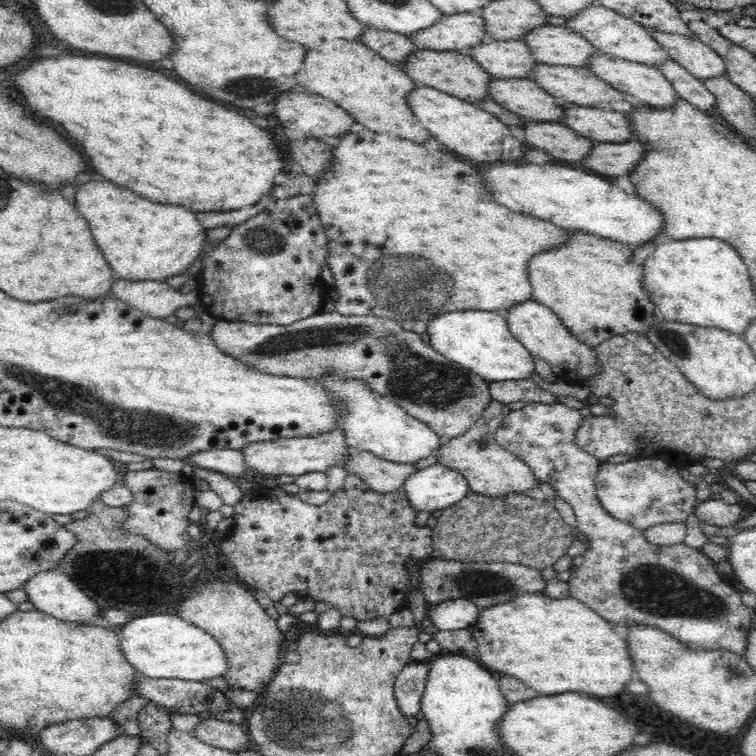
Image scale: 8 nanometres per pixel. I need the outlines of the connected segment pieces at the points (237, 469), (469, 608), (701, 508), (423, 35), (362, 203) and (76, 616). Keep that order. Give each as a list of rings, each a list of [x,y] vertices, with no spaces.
[[[214,448],[206,452],[190,454],[186,459],[192,466],[222,472],[230,476],[242,476],[246,472],[246,463],[242,450]]]
[[[456,598],[429,606],[427,617],[436,630],[458,630],[473,625],[478,618],[479,610],[471,600]]]
[[[707,499],[698,500],[693,506],[693,512],[699,522],[725,527],[738,522],[742,516],[742,507],[728,504],[720,499]]]
[[[443,15],[438,22],[408,37],[418,49],[466,52],[474,45],[491,40],[483,23],[478,15]]]
[[[354,123],[350,130],[340,137],[340,142],[331,150],[330,170],[324,171],[315,179],[311,192],[320,227],[326,231],[327,263],[334,277],[333,288],[338,292],[335,311],[344,316],[376,316],[392,320],[423,320],[436,318],[438,315],[455,310],[484,310],[506,312],[507,308],[519,302],[531,300],[531,286],[528,282],[526,265],[528,259],[540,251],[563,245],[567,241],[567,230],[556,227],[550,222],[520,214],[496,204],[486,192],[480,174],[476,168],[468,168],[464,162],[454,160],[453,153],[444,153],[429,145],[421,145],[409,140],[396,138],[390,133],[377,133],[366,130],[361,124]]]
[[[58,571],[34,574],[23,588],[40,612],[64,622],[84,624],[84,620],[101,617],[103,611],[76,582]]]

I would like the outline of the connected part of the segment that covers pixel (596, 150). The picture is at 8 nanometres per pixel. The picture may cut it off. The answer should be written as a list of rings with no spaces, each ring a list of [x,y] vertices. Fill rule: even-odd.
[[[636,139],[625,143],[597,142],[581,160],[590,173],[614,179],[628,175],[643,155],[643,144]]]

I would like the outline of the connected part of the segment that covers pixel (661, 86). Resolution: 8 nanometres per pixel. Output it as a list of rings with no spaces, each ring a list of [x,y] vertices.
[[[598,51],[594,53],[585,66],[598,76],[600,81],[606,82],[612,89],[631,94],[634,98],[646,102],[651,107],[671,107],[678,99],[678,93],[672,89],[670,80],[660,74],[657,67],[637,62],[628,62],[620,58],[612,58],[609,54]]]

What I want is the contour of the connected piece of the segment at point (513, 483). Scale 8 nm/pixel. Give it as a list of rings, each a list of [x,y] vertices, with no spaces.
[[[491,399],[482,416],[474,425],[457,438],[448,438],[436,453],[436,465],[457,470],[466,479],[470,491],[492,498],[510,500],[512,494],[538,494],[539,480],[532,474],[532,469],[508,450],[502,449],[496,441],[496,431],[503,418],[510,414],[510,406]]]

